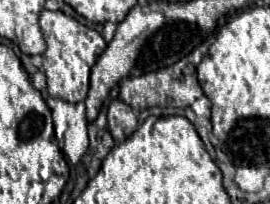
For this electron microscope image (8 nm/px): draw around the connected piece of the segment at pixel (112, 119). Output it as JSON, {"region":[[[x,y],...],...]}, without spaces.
{"region":[[[112,100],[108,106],[108,128],[112,138],[120,144],[122,140],[126,140],[126,136],[130,136],[130,132],[134,132],[136,126],[138,120],[134,110],[122,100]]]}

